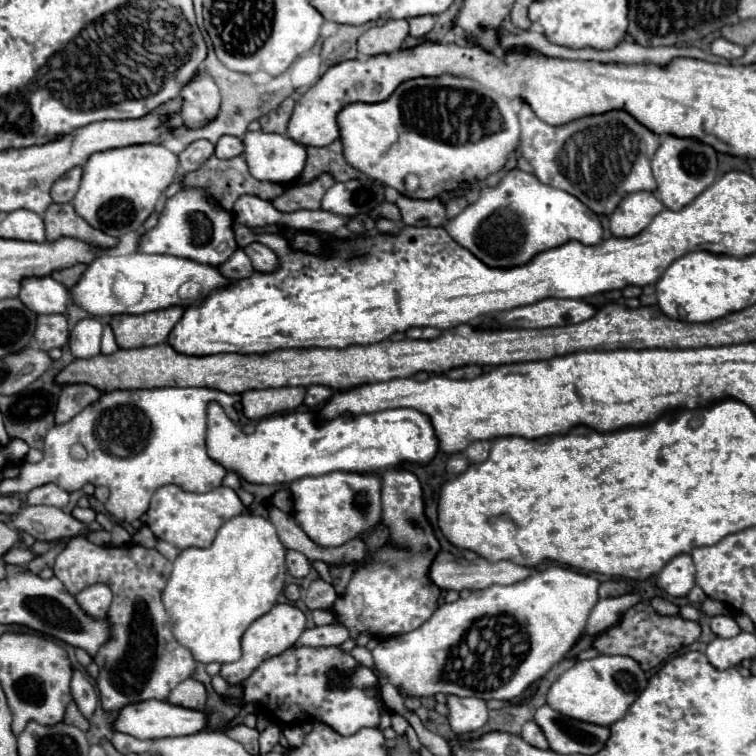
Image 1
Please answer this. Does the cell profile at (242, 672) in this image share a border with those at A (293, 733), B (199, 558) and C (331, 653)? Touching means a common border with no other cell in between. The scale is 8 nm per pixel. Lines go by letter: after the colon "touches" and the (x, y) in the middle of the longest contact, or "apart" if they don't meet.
A: apart
B: touches (246, 630)
C: touches (267, 659)

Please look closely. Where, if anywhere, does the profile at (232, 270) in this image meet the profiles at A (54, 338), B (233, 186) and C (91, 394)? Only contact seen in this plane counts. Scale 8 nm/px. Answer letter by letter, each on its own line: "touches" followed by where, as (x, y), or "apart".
A: apart
B: apart
C: apart

